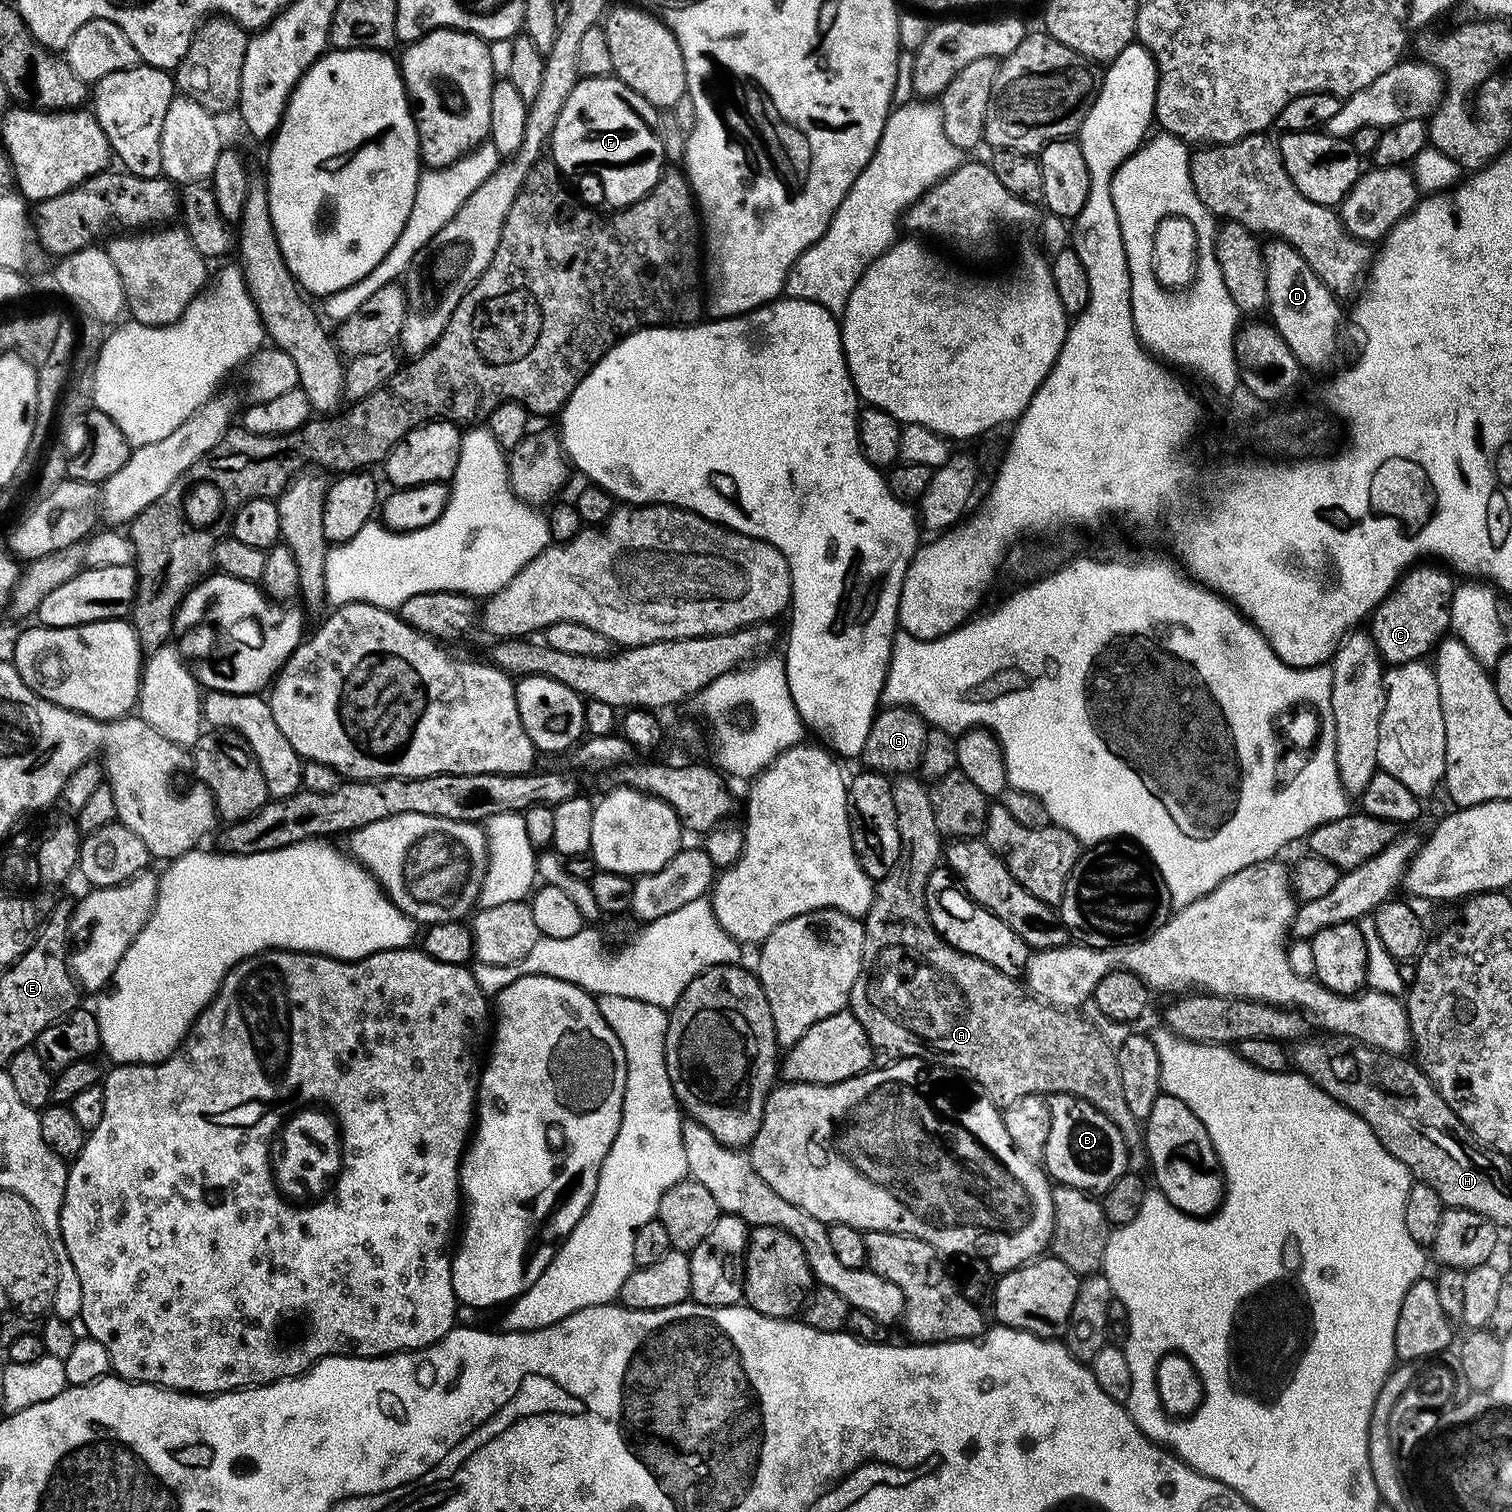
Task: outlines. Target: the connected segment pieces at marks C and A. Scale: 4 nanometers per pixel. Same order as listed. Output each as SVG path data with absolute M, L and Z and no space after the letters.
M1421 562L1409 568L1371 614L1370 635L1385 665L1423 661L1427 657L1424 655L1427 652L1429 655L1449 635L1454 576L1451 571L1435 568L1432 564L1435 563Z
M916 774L897 775L892 780L892 793L894 814L898 814L900 853L894 870L875 885L872 905L868 915L863 917L862 970L858 970L858 979L854 981L854 990L848 999L848 1008L854 1018L858 1018L862 1030L870 1034L868 1041L873 1053L888 1056L884 1058L913 1056L955 1070L983 1088L997 1106L1012 1104L1023 1096L1059 1094L1082 1098L1102 1110L1102 1114L1118 1126L1129 1146L1129 1165L1136 1170L1143 1169L1148 1164L1148 1150L1141 1146L1141 1125L1134 1114L1130 1114L1126 1098L1122 1098L1122 1077L1118 1074L1115 1048L1098 1034L1087 1015L1045 1004L1019 979L1002 974L994 966L982 962L982 958L959 952L936 933L924 905L928 876L942 860L942 837L936 821L934 797L929 785Z

